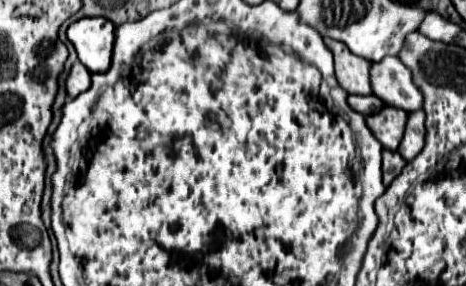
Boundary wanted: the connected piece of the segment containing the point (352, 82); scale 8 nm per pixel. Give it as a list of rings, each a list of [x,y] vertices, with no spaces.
[[[324,37],[324,41],[326,41],[326,47],[334,55],[334,75],[336,75],[338,85],[346,93],[370,95],[372,93],[372,87],[370,87],[370,61],[350,53],[346,49],[346,45],[342,45],[340,41],[328,39],[328,37]]]

